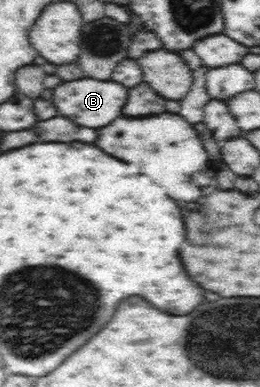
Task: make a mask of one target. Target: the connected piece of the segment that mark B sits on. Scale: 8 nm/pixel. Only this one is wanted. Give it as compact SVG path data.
M78 79L78 81L68 81L68 83L58 85L54 89L52 103L60 111L60 115L70 117L76 125L96 129L96 127L110 125L116 117L120 117L126 99L128 99L128 89L120 83L96 81L96 79Z

